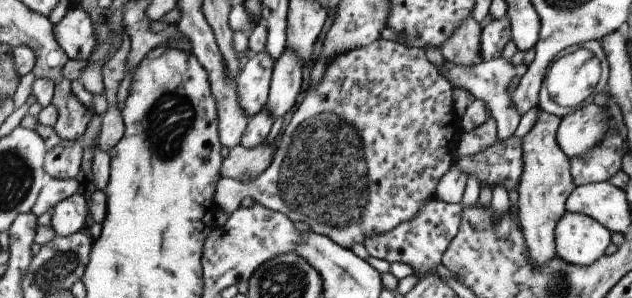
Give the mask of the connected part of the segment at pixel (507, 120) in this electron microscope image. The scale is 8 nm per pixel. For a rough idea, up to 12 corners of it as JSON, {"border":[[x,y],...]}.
{"border":[[496,58],[465,66],[444,61],[455,88],[485,101],[502,142],[515,136],[520,112],[508,85],[528,71]]}

